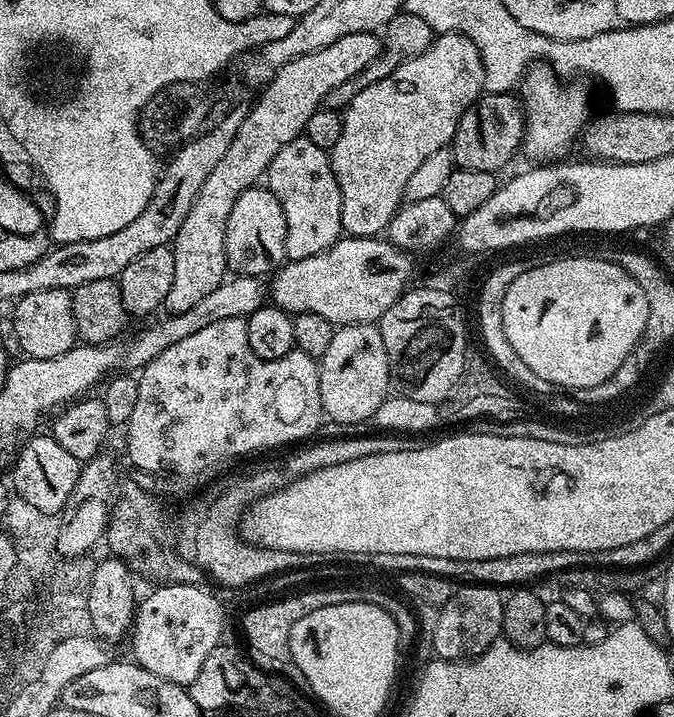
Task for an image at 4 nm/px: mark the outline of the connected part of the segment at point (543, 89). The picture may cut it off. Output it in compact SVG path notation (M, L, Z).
M536 62L525 71L519 85L518 96L522 101L526 127L524 130L523 151L528 151L532 162L560 162L572 148L572 143L581 139L584 126L590 119L588 112L588 88L584 84L572 84L576 82L565 82L558 75L555 68L547 62Z

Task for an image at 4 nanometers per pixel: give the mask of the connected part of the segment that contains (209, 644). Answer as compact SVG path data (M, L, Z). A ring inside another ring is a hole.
M163 583L153 587L153 592L145 600L143 597L136 606L136 615L130 629L131 659L166 682L185 686L192 684L202 671L202 662L206 662L210 650L214 650L222 642L223 636L220 635L224 632L224 608L220 605L219 598L206 589L207 587L198 585Z

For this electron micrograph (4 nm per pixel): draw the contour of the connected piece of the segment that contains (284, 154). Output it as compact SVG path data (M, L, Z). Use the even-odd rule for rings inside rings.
M307 136L286 142L274 156L266 173L266 187L278 198L286 214L285 257L301 260L312 257L341 239L342 194L338 190L338 178L332 169L331 155L322 146L314 146Z

